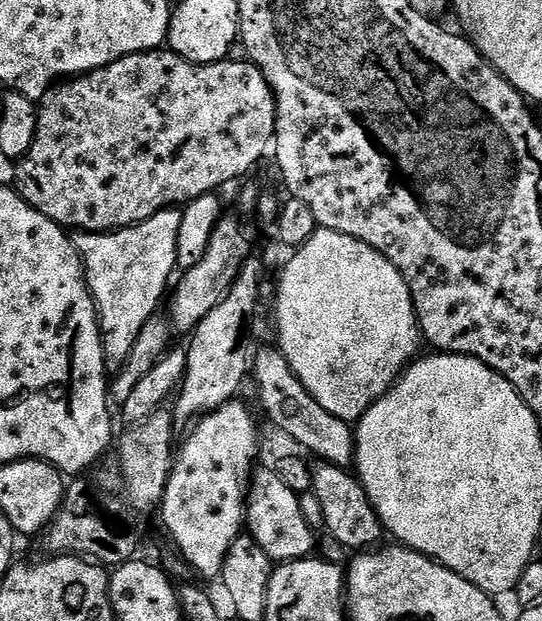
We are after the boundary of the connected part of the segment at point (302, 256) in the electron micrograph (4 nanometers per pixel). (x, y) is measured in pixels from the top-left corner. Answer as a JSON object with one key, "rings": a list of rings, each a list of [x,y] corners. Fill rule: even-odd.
{"rings":[[[318,228],[306,243],[294,249],[289,255],[291,255],[289,263],[282,268],[281,279],[277,282],[277,307],[273,310],[274,316],[277,317],[275,345],[287,360],[287,364],[291,364],[293,375],[301,381],[303,388],[307,388],[307,392],[316,402],[323,404],[323,408],[327,412],[331,412],[331,416],[339,416],[350,424],[356,423],[357,419],[365,415],[367,408],[371,408],[371,404],[378,402],[393,387],[405,371],[406,366],[418,357],[417,349],[423,346],[421,328],[417,324],[417,310],[413,306],[411,292],[407,288],[404,276],[399,272],[399,268],[395,268],[395,264],[391,264],[391,260],[387,260],[382,254],[375,252],[375,248],[371,248],[351,236],[343,236],[339,232]]]}

